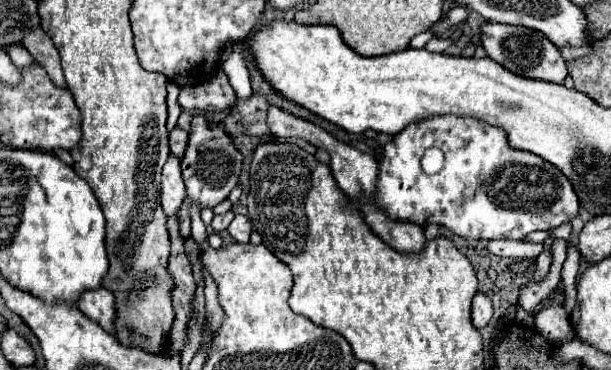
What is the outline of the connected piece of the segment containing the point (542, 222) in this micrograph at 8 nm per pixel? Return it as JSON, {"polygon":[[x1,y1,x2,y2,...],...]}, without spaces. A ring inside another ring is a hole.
{"polygon":[[430,117,430,121,418,121,418,125,410,125,410,129,392,137,392,141,384,145,376,201,392,219,408,219,416,225,446,225,456,235,484,241,522,239,532,231,554,229,570,223,580,209,574,187,560,169,554,169,554,165,538,155,510,149,506,145,506,135,498,127,482,125,482,121,466,117],[430,147,438,147,444,153,444,167,436,175,426,175,420,167,420,159]]}

